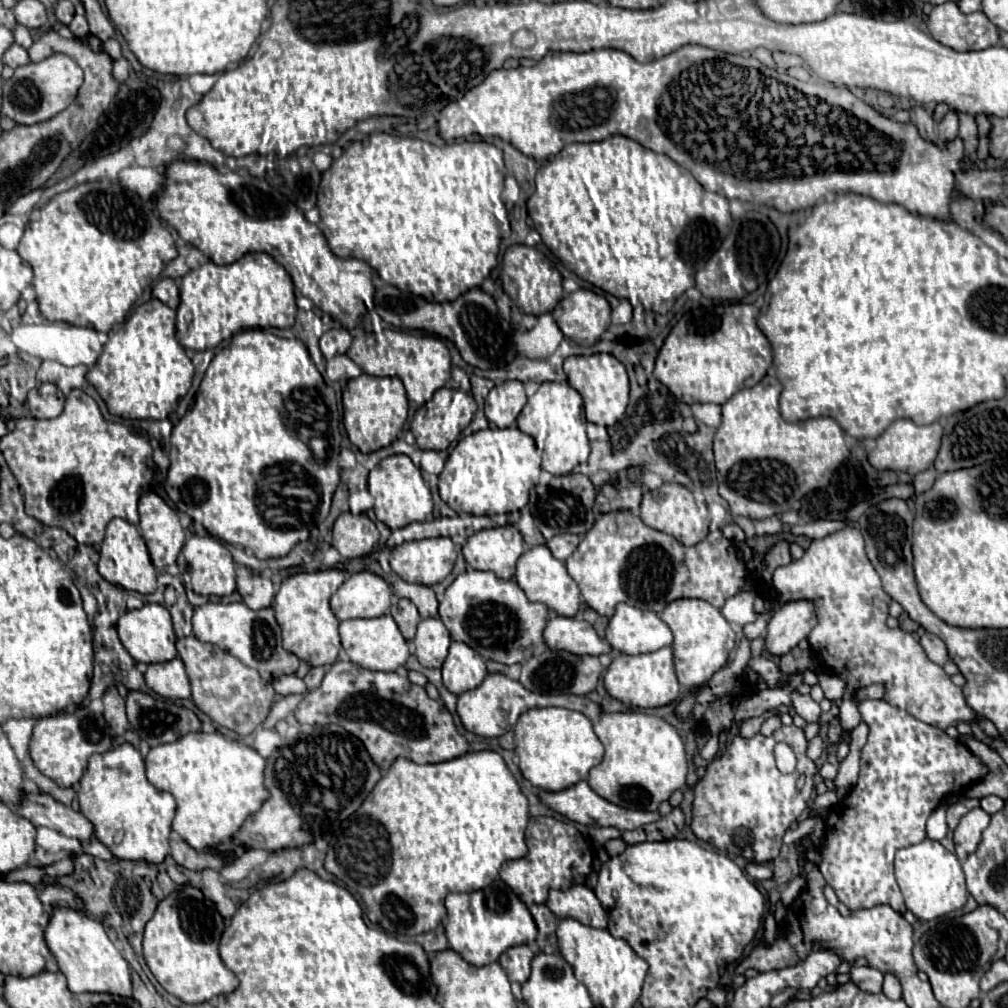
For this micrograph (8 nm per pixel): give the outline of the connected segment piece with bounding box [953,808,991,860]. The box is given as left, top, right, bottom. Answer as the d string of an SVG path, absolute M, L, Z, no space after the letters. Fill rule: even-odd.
M975 808L973 812L965 814L957 826L957 830L953 832L953 840L955 840L955 852L959 856L959 860L965 860L969 854L973 854L981 842L981 834L983 830L989 826L991 816L987 812L983 812L981 808Z

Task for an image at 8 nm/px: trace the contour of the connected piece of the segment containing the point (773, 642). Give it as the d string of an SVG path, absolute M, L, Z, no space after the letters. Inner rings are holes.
M791 600L779 604L765 634L765 648L773 656L783 656L795 648L817 626L817 612L811 600Z

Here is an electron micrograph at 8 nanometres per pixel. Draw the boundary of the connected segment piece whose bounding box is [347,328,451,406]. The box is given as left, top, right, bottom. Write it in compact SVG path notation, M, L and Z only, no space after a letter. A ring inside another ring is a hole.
M386 329L375 335L375 344L367 345L367 334L353 338L347 356L369 376L395 376L405 384L407 396L415 404L425 404L451 378L451 358L447 346L435 336L415 336L413 331Z

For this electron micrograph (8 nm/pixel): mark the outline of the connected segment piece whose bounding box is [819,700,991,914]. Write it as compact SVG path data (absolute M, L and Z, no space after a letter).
M863 700L859 712L869 726L869 738L861 750L861 774L851 788L853 794L849 792L825 818L819 872L849 910L887 904L905 914L907 908L893 874L895 852L923 842L925 824L939 802L953 794L963 796L991 770L941 728L917 720L885 700Z

